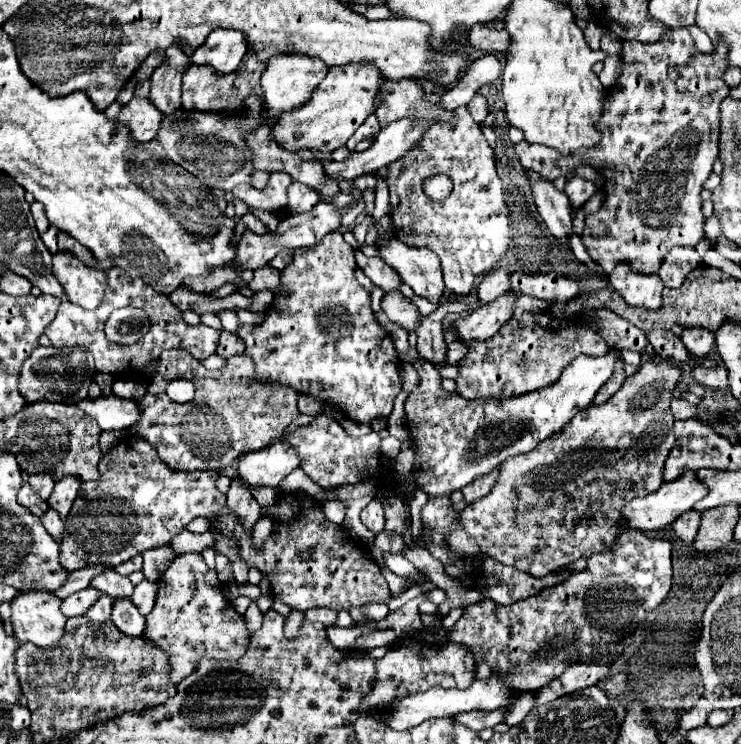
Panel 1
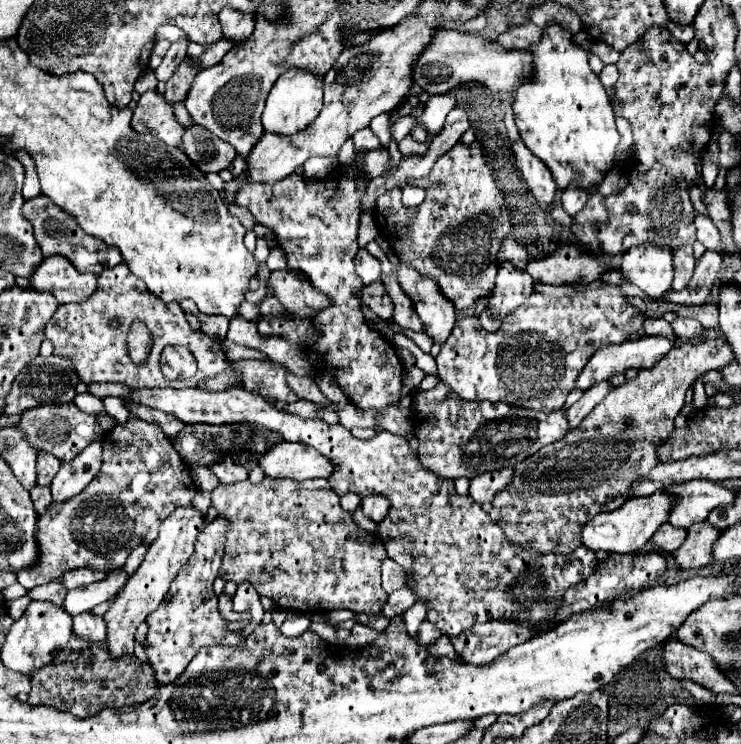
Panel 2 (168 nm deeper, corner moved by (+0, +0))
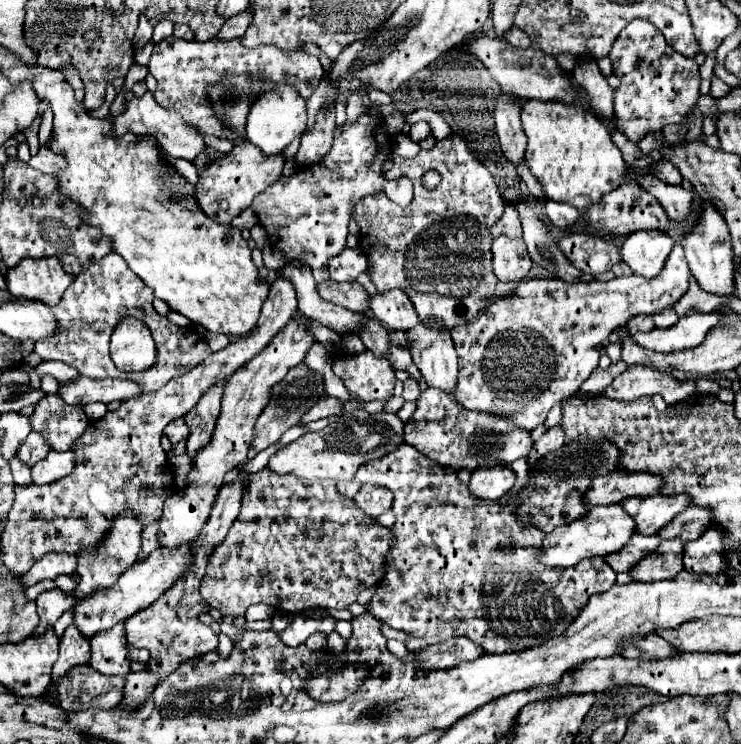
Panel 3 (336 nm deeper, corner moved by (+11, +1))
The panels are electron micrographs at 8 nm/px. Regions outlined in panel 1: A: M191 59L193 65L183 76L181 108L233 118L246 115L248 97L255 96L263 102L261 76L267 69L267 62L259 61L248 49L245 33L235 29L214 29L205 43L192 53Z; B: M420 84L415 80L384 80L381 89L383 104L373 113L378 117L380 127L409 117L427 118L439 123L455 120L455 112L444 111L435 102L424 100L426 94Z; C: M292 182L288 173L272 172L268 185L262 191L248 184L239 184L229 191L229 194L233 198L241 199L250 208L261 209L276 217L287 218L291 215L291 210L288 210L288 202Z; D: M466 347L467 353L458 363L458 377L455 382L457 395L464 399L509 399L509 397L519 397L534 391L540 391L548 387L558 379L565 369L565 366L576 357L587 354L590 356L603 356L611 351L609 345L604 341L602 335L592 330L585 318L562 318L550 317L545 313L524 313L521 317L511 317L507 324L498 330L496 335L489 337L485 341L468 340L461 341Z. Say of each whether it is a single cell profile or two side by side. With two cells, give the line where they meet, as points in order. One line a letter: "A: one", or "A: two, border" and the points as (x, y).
A: two, border (248, 49), (240, 64), (232, 72), (221, 75), (209, 64), (193, 64)
B: one
C: one
D: one

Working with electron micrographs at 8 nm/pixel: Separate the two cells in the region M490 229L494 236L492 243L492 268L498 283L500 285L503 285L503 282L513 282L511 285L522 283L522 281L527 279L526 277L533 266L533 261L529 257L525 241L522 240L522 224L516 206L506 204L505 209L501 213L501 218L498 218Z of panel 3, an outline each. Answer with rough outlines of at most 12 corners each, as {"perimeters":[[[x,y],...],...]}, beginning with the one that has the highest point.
{"perimeters":[[[506,204],[501,218],[490,229],[494,237],[504,234],[522,239],[516,206]],[[494,237],[500,285],[522,283],[533,266],[525,241]]]}

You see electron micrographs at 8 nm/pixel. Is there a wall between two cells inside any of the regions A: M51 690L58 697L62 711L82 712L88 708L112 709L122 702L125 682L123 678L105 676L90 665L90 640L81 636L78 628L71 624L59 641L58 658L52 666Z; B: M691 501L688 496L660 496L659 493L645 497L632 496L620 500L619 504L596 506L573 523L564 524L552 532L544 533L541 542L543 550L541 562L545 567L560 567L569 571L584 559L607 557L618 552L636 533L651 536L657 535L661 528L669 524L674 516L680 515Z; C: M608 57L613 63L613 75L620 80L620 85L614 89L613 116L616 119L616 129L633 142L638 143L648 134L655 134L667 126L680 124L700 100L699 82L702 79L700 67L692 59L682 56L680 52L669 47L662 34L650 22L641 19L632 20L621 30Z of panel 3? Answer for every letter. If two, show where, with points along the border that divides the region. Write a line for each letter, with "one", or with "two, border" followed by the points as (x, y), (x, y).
A: two, border (89, 665), (86, 663), (79, 664), (69, 669), (53, 690)
B: two, border (619, 503), (632, 518), (636, 532)
C: one

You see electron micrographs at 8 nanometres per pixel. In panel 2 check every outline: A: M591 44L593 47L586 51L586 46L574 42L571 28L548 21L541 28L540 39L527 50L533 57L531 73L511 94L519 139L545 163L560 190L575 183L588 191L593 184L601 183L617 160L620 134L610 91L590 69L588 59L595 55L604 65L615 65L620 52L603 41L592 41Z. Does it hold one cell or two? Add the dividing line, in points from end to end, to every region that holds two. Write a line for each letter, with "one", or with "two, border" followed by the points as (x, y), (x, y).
A: one

